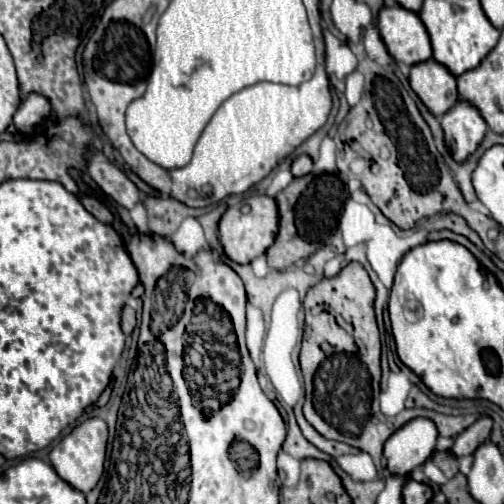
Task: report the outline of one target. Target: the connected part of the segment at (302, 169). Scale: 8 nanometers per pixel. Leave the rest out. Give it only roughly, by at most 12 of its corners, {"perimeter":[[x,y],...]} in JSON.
{"perimeter":[[300,155],[292,163],[292,175],[302,177],[312,169],[312,159]]}

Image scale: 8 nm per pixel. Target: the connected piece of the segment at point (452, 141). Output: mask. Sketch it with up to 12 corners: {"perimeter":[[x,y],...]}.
{"perimeter":[[458,101],[442,119],[444,141],[464,163],[488,133],[474,105]]}

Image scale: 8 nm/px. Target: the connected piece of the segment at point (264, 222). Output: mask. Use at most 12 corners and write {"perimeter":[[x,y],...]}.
{"perimeter":[[246,197],[220,219],[222,249],[240,265],[274,243],[276,201]]}

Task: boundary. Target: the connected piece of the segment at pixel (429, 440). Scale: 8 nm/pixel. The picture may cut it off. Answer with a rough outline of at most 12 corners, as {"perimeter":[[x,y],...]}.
{"perimeter":[[418,417],[384,445],[386,469],[408,477],[432,455],[438,431]]}

